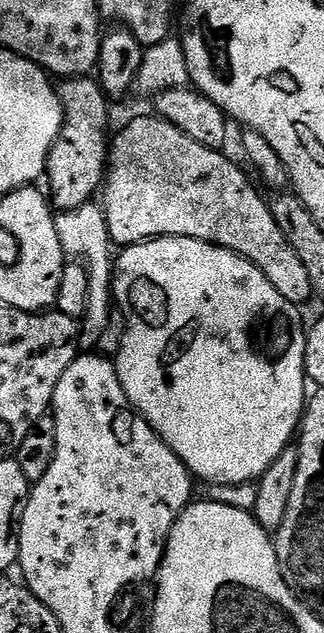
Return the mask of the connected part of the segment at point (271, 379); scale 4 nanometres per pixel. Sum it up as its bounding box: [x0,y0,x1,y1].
[112,236,306,485]

